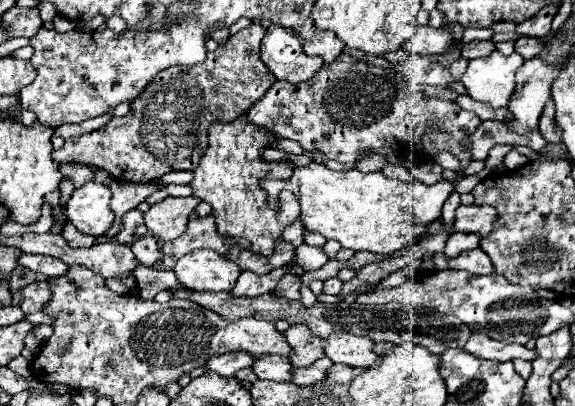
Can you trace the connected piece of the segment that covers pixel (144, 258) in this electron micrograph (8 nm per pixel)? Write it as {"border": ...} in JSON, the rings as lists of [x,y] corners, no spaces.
{"border":[[[142,236],[140,240],[136,240],[132,244],[132,252],[134,256],[144,264],[144,266],[152,266],[160,260],[160,244],[158,244],[158,238],[156,236]]]}

